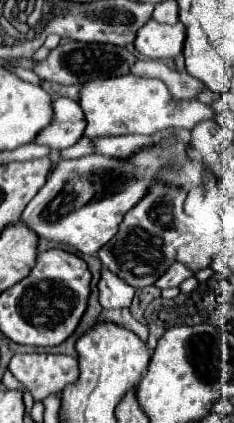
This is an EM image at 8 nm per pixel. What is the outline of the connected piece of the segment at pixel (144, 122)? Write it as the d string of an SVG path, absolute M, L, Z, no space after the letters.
M132 73L108 79L92 79L80 91L80 105L88 121L84 135L92 139L108 135L128 135L128 133L152 137L158 131L175 129L183 141L189 142L190 127L194 127L204 119L214 119L214 111L208 105L196 99L174 101L166 83L154 77L138 77Z

